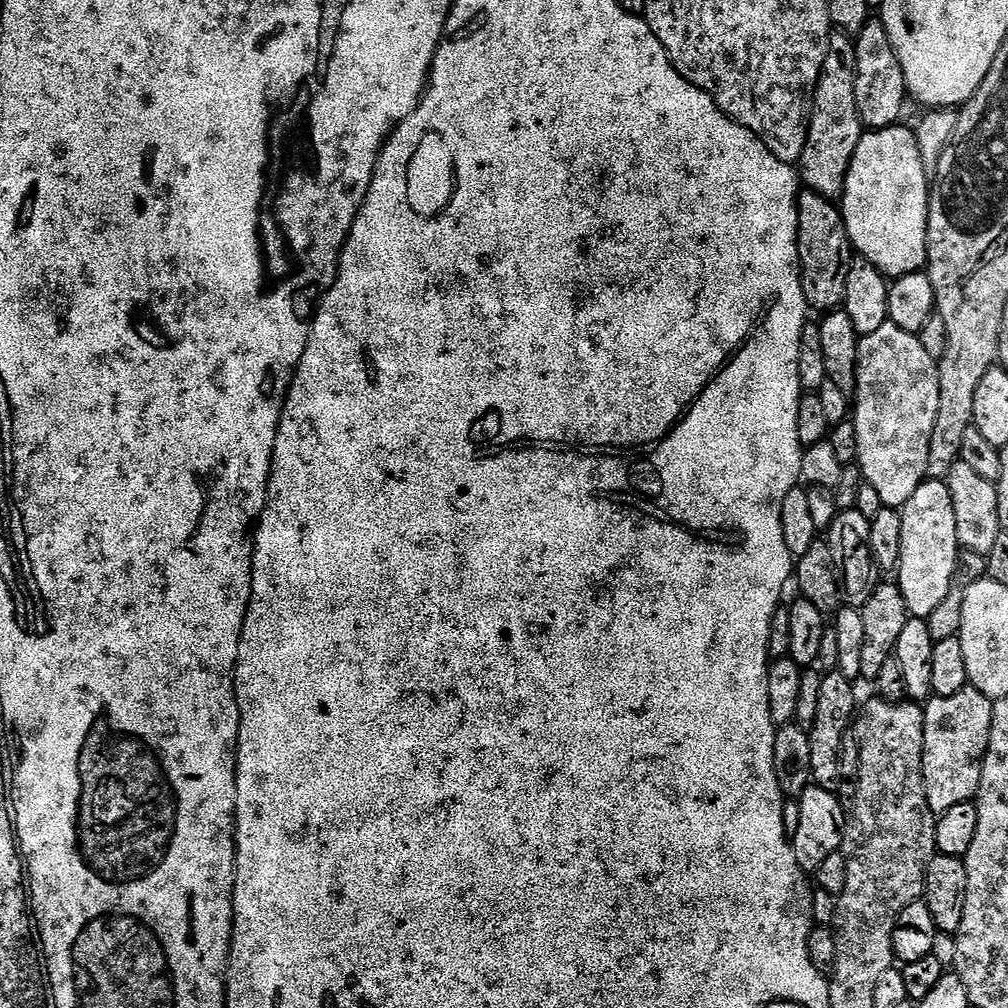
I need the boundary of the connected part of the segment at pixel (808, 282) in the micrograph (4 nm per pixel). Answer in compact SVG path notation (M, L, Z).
M801 191L798 206L798 254L802 294L813 313L837 311L846 298L846 274L854 258L852 239L847 232L843 211L817 192Z

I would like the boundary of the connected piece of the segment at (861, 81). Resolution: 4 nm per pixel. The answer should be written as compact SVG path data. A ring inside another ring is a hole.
M869 18L862 31L855 33L854 43L856 46L854 98L861 125L868 130L899 125L900 115L904 112L904 100L909 99L908 87L902 74L902 62L898 62L898 54L894 54L894 46L890 42L890 34L886 34L883 20Z

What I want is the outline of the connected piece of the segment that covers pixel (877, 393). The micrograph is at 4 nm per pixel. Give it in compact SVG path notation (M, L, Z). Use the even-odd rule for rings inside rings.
M889 322L874 330L874 334L860 338L856 394L854 407L850 412L854 430L858 430L855 463L860 469L863 483L875 489L885 508L903 508L906 502L910 502L914 490L918 490L918 486L928 476L930 434L934 434L934 422L938 419L939 373L937 360L926 354L926 349L915 332L898 330L898 326Z

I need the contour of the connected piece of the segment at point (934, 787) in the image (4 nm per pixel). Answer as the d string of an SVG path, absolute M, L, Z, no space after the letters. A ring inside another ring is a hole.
M971 686L949 696L933 695L924 709L924 789L930 810L944 813L959 803L975 801L980 788L984 755L990 742L993 701Z

